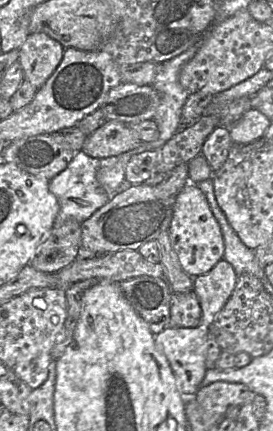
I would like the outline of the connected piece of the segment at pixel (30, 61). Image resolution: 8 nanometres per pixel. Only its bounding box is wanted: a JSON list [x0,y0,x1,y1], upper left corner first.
[20,33,65,89]

